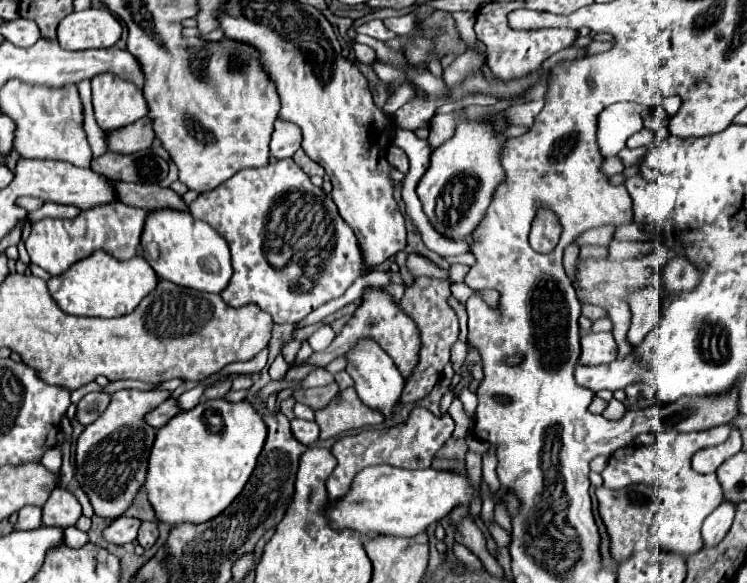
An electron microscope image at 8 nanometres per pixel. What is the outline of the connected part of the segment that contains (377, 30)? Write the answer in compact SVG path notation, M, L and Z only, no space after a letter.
M368 21L368 23L364 23L362 27L358 27L356 31L358 31L358 33L366 33L366 35L378 39L378 41L388 41L388 39L392 39L392 35L394 35L390 29L384 27L382 21Z

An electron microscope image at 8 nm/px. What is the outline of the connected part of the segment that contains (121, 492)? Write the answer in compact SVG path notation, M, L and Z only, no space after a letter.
M122 389L112 393L106 411L88 425L76 441L76 479L90 497L94 513L116 519L134 501L134 495L146 481L148 455L156 437L156 429L146 423L146 413L164 403L172 391L138 391Z

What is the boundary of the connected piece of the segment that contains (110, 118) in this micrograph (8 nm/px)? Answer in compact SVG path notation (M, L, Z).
M102 73L92 79L92 105L100 127L120 129L148 113L142 91L112 73Z

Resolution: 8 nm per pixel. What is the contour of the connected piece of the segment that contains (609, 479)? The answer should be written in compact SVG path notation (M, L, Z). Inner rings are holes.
M728 425L696 433L666 431L656 437L654 445L622 447L612 453L606 469L602 471L604 485L612 489L621 489L632 483L644 483L657 489L656 500L648 506L644 517L649 528L648 541L668 553L678 553L684 557L694 555L696 551L702 549L702 535L700 535L702 521L722 503L722 489L714 475L698 475L690 467L690 459L702 447L718 445L728 435L730 435Z

